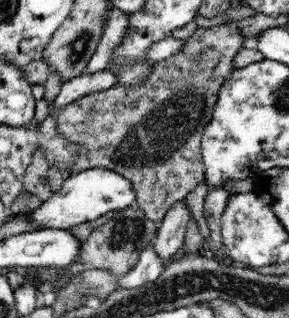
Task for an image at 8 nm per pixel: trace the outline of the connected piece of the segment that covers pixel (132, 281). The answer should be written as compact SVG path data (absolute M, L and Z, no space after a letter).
M155 237L146 245L137 258L136 265L119 278L119 287L140 287L144 283L156 281L160 274L168 267L168 259L162 259L155 250Z

